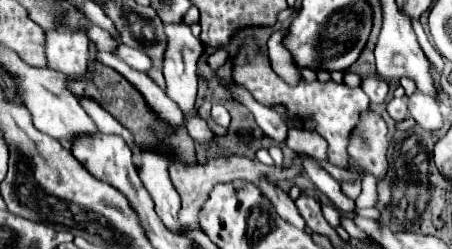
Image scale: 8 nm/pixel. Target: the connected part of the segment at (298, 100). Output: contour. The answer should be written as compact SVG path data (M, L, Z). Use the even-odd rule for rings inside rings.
M254 37L244 39L238 53L232 57L232 79L234 83L246 87L252 97L262 103L264 107L276 107L282 105L290 115L294 115L298 121L312 119L316 123L316 133L328 141L328 161L336 167L350 169L350 155L348 155L348 141L352 129L360 121L360 113L370 107L368 95L360 87L344 87L344 83L336 81L318 81L314 79L308 83L304 77L300 77L300 83L296 87L288 85L274 69L270 67L270 59L266 53L262 53L258 41Z

